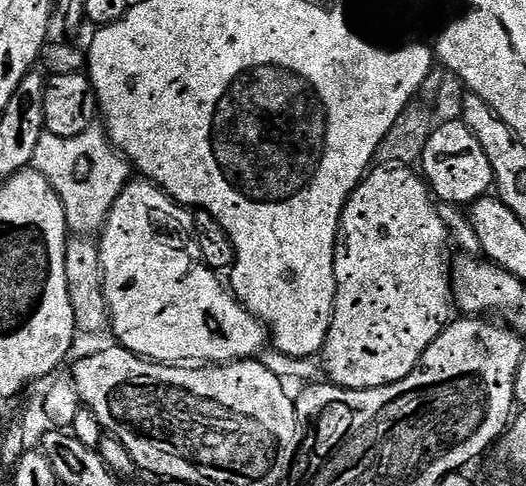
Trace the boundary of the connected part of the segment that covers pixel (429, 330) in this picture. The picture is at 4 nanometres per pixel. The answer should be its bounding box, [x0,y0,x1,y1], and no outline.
[323,166,454,390]

